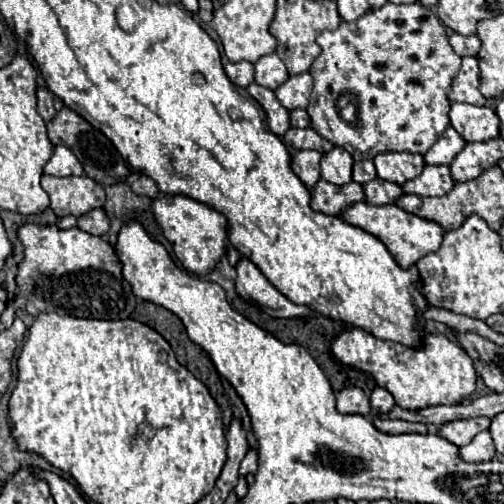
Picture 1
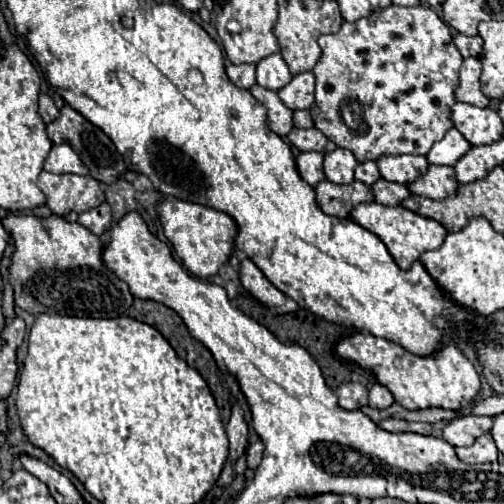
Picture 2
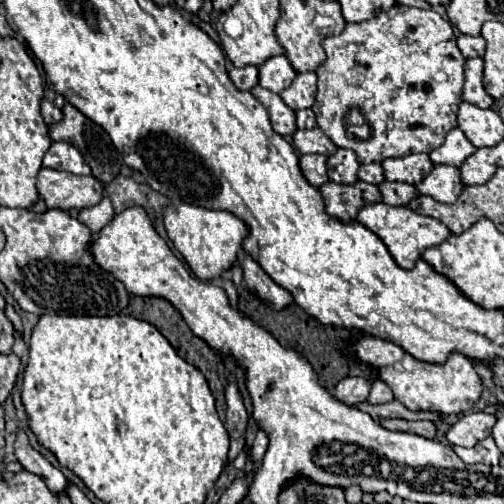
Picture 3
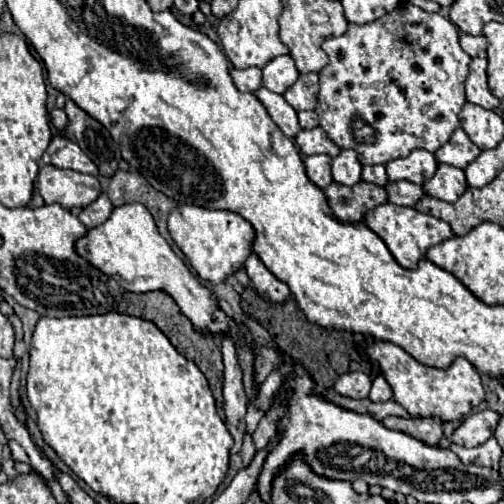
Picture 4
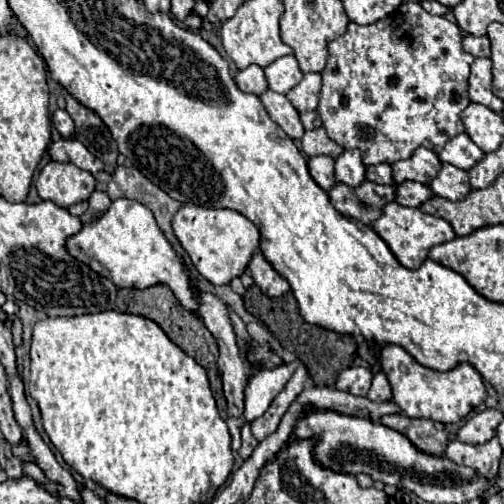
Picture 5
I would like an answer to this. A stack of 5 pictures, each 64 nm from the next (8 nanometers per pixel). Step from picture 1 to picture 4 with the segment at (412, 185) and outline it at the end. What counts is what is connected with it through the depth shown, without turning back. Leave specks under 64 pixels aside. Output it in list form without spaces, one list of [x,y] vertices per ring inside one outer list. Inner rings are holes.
[[[440,164],[436,174],[422,184],[424,194],[450,204],[454,204],[464,194],[466,188],[468,184],[464,178],[464,170],[448,166],[448,164]]]

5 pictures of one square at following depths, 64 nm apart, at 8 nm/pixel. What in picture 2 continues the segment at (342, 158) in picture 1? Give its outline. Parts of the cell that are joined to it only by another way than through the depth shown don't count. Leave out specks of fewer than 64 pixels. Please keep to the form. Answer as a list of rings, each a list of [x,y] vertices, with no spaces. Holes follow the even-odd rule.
[[[336,148],[334,152],[324,156],[324,176],[334,184],[350,184],[354,182],[356,158],[346,148]]]

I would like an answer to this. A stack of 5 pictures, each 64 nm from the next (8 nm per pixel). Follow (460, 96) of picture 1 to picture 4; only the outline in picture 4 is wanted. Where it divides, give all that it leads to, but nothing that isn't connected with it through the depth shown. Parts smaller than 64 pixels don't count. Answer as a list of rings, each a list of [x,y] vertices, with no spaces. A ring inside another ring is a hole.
[[[472,58],[470,62],[470,74],[466,78],[466,100],[472,104],[478,104],[488,110],[496,110],[500,106],[500,100],[490,94],[488,82],[486,82],[486,58]]]

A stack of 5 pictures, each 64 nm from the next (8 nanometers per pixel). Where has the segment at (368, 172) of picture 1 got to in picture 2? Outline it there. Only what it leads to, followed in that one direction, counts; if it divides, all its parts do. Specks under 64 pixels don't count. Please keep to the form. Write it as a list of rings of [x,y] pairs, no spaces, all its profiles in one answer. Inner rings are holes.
[[[362,162],[356,166],[356,180],[364,182],[364,184],[374,184],[378,178],[380,178],[380,172],[378,172],[378,166],[376,162]]]

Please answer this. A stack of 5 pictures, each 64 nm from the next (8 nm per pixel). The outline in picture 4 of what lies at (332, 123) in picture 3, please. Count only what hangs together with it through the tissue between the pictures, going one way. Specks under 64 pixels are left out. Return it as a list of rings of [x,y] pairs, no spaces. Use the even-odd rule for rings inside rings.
[[[400,2],[388,12],[388,20],[382,18],[362,26],[348,24],[346,34],[324,40],[322,48],[330,62],[318,72],[320,92],[316,114],[320,128],[324,128],[336,146],[358,152],[362,164],[386,164],[396,158],[406,158],[418,148],[436,152],[460,128],[458,114],[466,102],[464,82],[472,58],[458,44],[458,28],[440,14]]]

